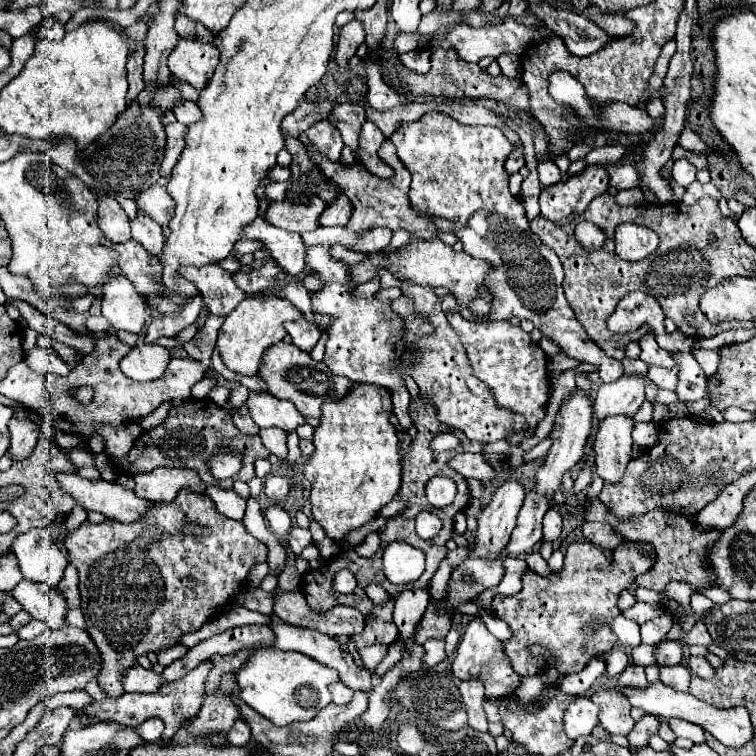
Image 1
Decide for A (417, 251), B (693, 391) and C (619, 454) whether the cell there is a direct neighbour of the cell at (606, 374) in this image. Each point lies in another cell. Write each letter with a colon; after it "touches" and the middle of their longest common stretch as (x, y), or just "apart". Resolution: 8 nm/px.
A: touches (482, 260)
B: apart
C: apart

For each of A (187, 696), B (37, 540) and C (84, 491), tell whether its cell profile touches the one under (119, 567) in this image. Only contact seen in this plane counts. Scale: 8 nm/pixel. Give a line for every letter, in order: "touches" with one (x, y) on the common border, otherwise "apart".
A: touches (117, 696)
B: touches (64, 552)
C: touches (131, 522)

